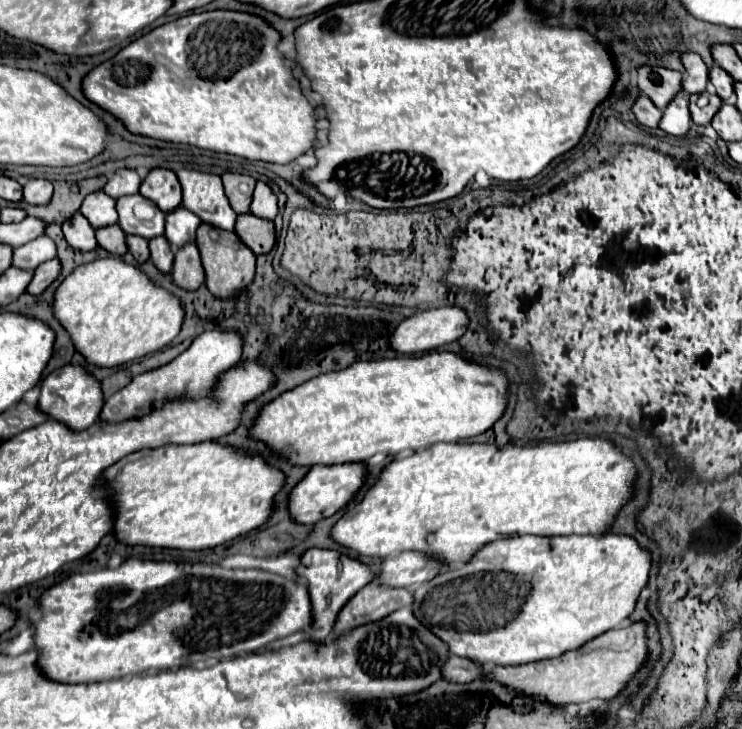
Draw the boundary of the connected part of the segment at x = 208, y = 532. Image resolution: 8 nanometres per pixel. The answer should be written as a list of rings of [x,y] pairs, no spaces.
[[[220,442],[200,444],[166,444],[160,448],[138,450],[126,456],[104,476],[112,490],[114,506],[118,508],[118,520],[114,534],[124,544],[204,550],[234,540],[246,532],[252,532],[268,522],[274,514],[274,498],[286,484],[286,474],[276,466],[270,466],[262,454],[246,448],[226,446]]]

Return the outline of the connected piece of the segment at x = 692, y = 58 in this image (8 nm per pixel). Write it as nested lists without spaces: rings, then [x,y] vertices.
[[[688,52],[688,54],[682,56],[682,64],[684,64],[686,72],[688,72],[688,74],[684,76],[682,88],[684,88],[686,92],[690,92],[690,94],[706,92],[710,70],[708,70],[708,66],[704,64],[704,60],[702,60],[698,54]]]

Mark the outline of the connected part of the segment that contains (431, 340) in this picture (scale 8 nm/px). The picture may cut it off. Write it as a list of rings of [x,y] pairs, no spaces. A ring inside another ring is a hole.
[[[442,306],[406,318],[394,332],[390,346],[398,352],[430,352],[458,340],[470,320],[460,306]]]

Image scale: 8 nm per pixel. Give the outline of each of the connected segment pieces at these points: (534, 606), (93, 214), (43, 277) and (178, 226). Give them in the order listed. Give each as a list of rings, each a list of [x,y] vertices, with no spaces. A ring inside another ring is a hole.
[[[570,534],[570,536],[518,536],[518,538],[510,538],[510,540],[496,540],[494,544],[488,544],[486,548],[482,548],[482,552],[478,552],[476,562],[468,562],[458,570],[448,570],[444,572],[444,576],[438,576],[436,580],[430,580],[422,586],[418,586],[414,590],[414,614],[422,620],[422,624],[426,624],[430,630],[436,632],[436,636],[442,636],[442,640],[446,640],[446,644],[450,646],[450,652],[456,656],[464,656],[470,658],[474,662],[480,662],[484,666],[510,666],[510,664],[528,664],[528,662],[536,662],[536,660],[546,660],[546,658],[558,658],[568,650],[576,650],[582,644],[586,644],[586,640],[592,640],[594,636],[600,636],[602,632],[608,632],[610,628],[618,628],[622,626],[630,614],[636,608],[638,602],[638,594],[646,588],[648,584],[648,576],[652,570],[652,554],[642,548],[638,544],[636,538],[626,536],[626,534],[602,534],[602,536],[578,536],[578,534]]]
[[[98,190],[86,196],[80,212],[90,220],[94,228],[102,228],[102,226],[110,226],[118,222],[116,198],[108,196],[104,190]]]
[[[58,258],[48,260],[46,264],[40,264],[40,266],[34,270],[34,280],[30,282],[28,292],[30,292],[30,294],[42,294],[42,292],[60,276],[60,270],[62,270],[62,264],[60,264]]]
[[[178,206],[174,212],[166,216],[166,232],[164,236],[170,240],[170,246],[176,250],[182,244],[190,242],[196,238],[196,230],[202,224],[202,220],[190,212],[184,206]]]

